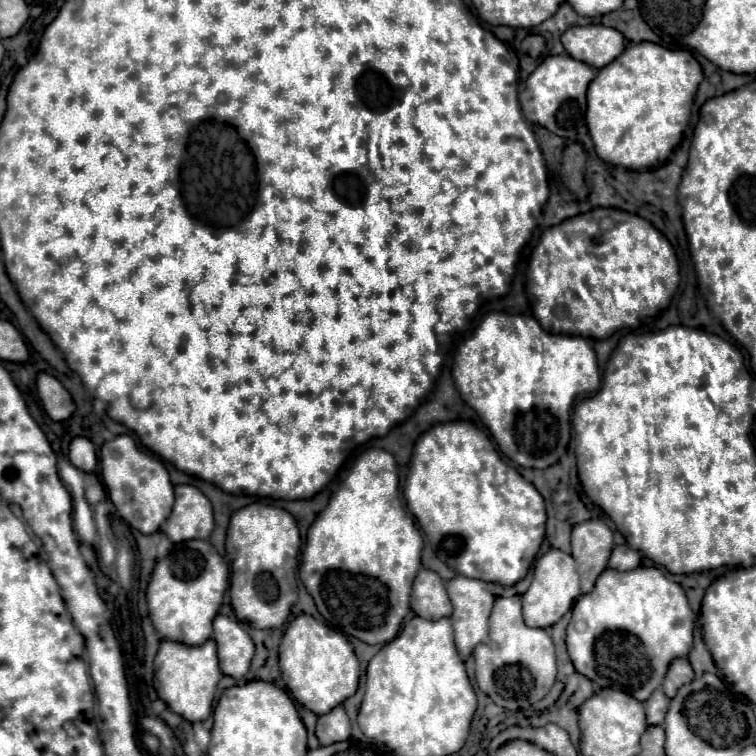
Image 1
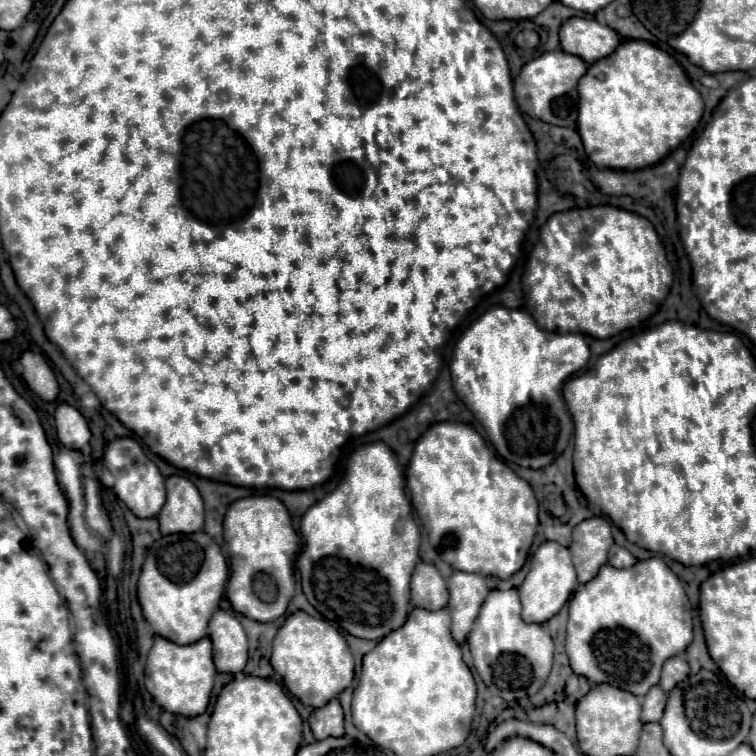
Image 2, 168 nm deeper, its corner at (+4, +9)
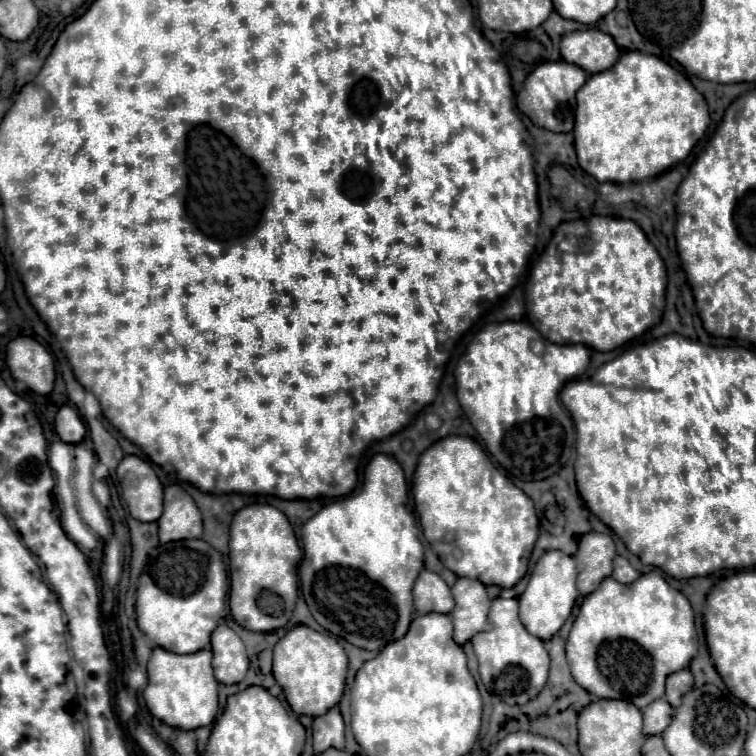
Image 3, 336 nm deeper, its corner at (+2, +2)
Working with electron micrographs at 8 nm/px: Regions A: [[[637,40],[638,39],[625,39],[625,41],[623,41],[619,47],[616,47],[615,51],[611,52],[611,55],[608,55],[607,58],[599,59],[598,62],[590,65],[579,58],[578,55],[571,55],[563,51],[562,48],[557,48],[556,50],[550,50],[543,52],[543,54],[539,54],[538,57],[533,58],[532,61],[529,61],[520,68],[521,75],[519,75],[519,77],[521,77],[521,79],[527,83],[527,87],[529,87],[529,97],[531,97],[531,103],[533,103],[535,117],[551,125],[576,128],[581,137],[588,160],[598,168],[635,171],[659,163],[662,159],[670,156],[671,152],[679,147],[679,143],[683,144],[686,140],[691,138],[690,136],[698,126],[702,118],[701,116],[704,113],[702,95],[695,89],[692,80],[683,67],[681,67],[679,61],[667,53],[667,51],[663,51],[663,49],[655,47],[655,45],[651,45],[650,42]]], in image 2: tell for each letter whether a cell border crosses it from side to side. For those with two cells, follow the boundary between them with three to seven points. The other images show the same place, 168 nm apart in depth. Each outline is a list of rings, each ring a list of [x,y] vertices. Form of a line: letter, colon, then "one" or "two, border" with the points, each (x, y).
A: two, border (589, 65), (577, 81), (576, 127)

